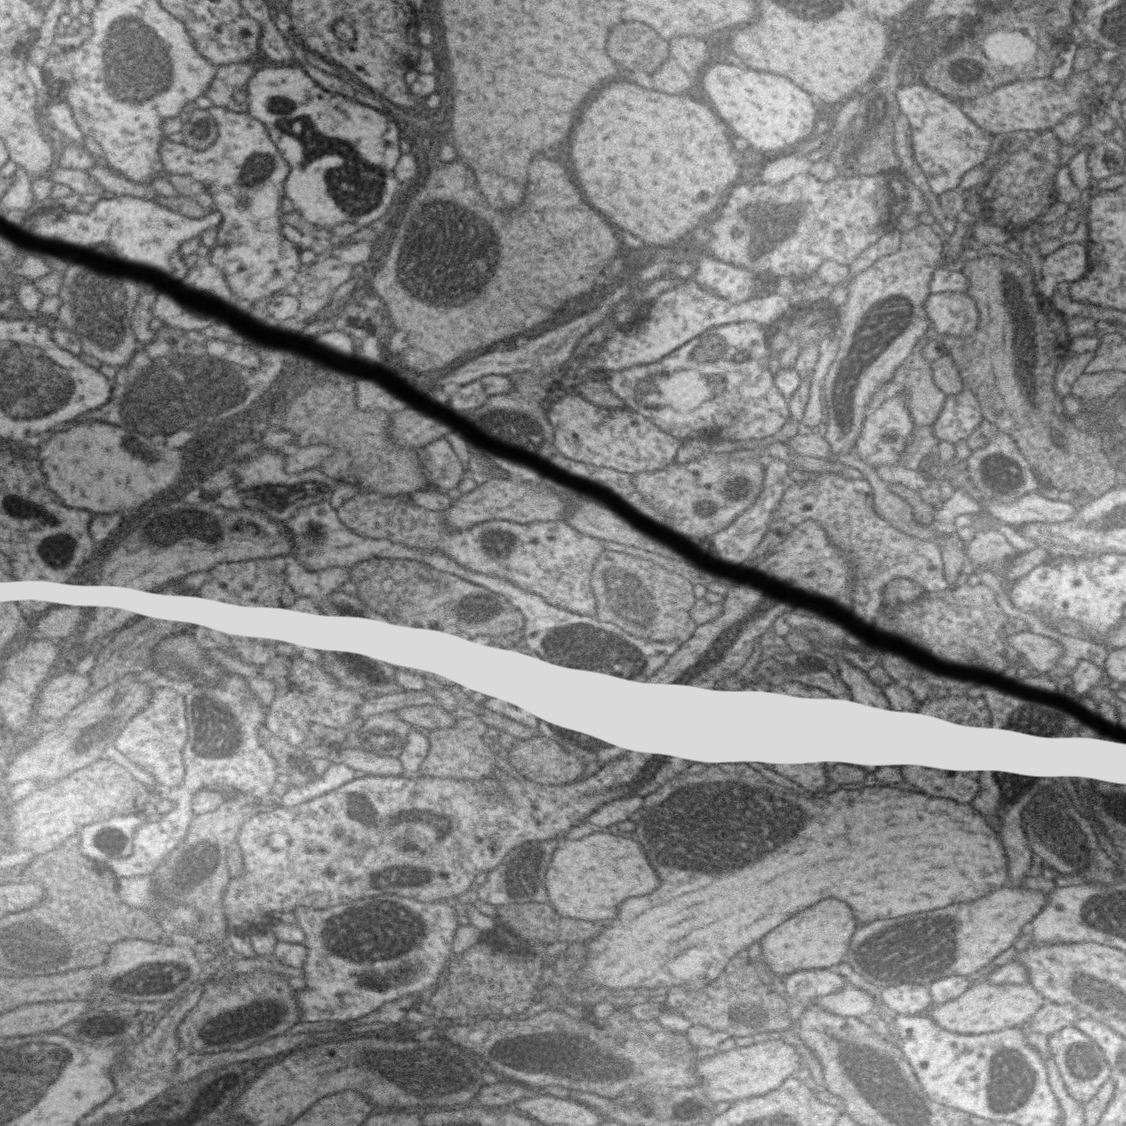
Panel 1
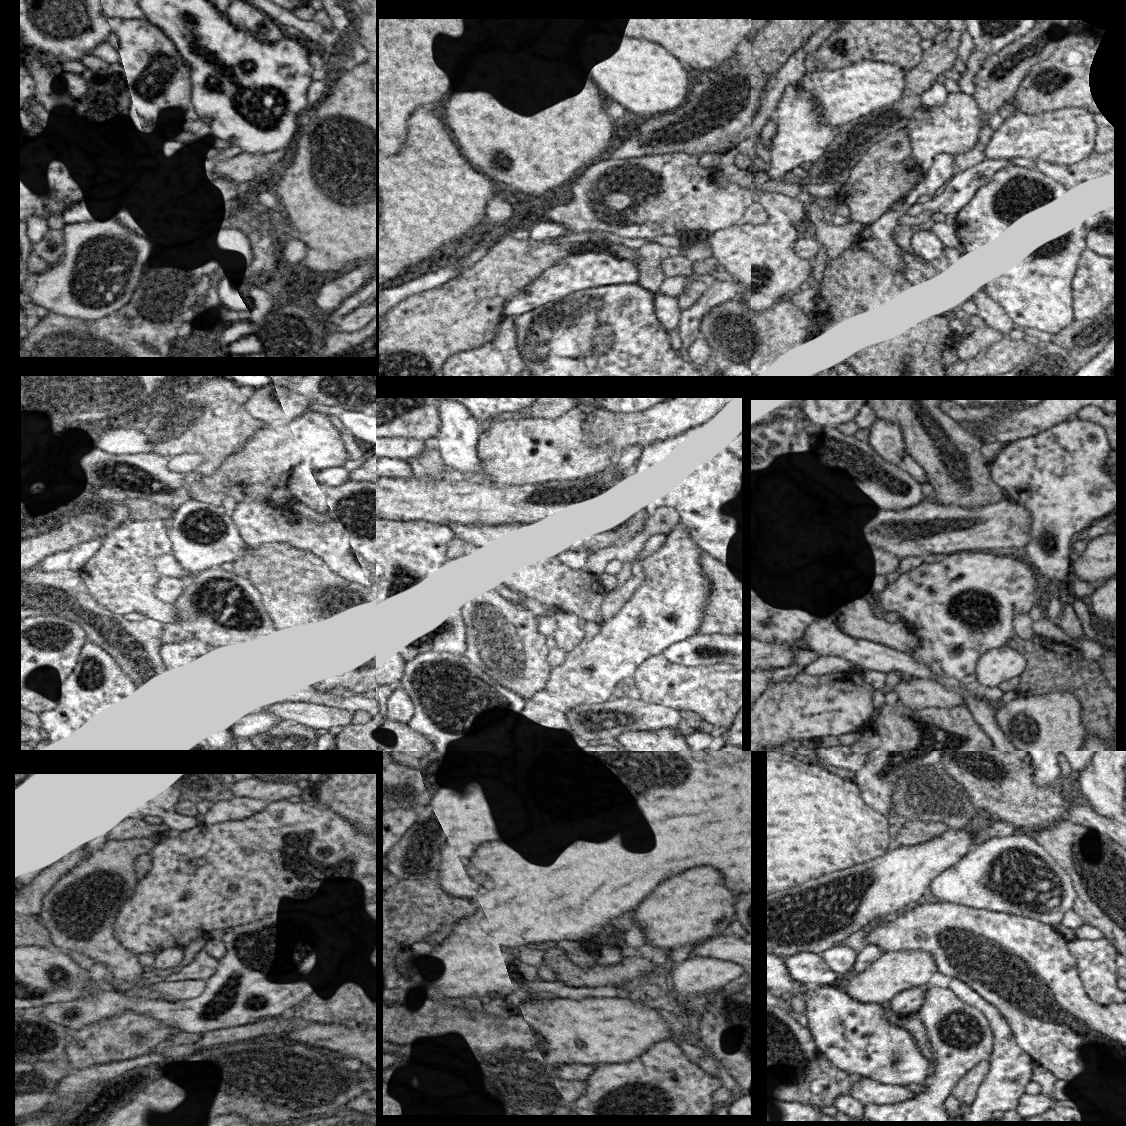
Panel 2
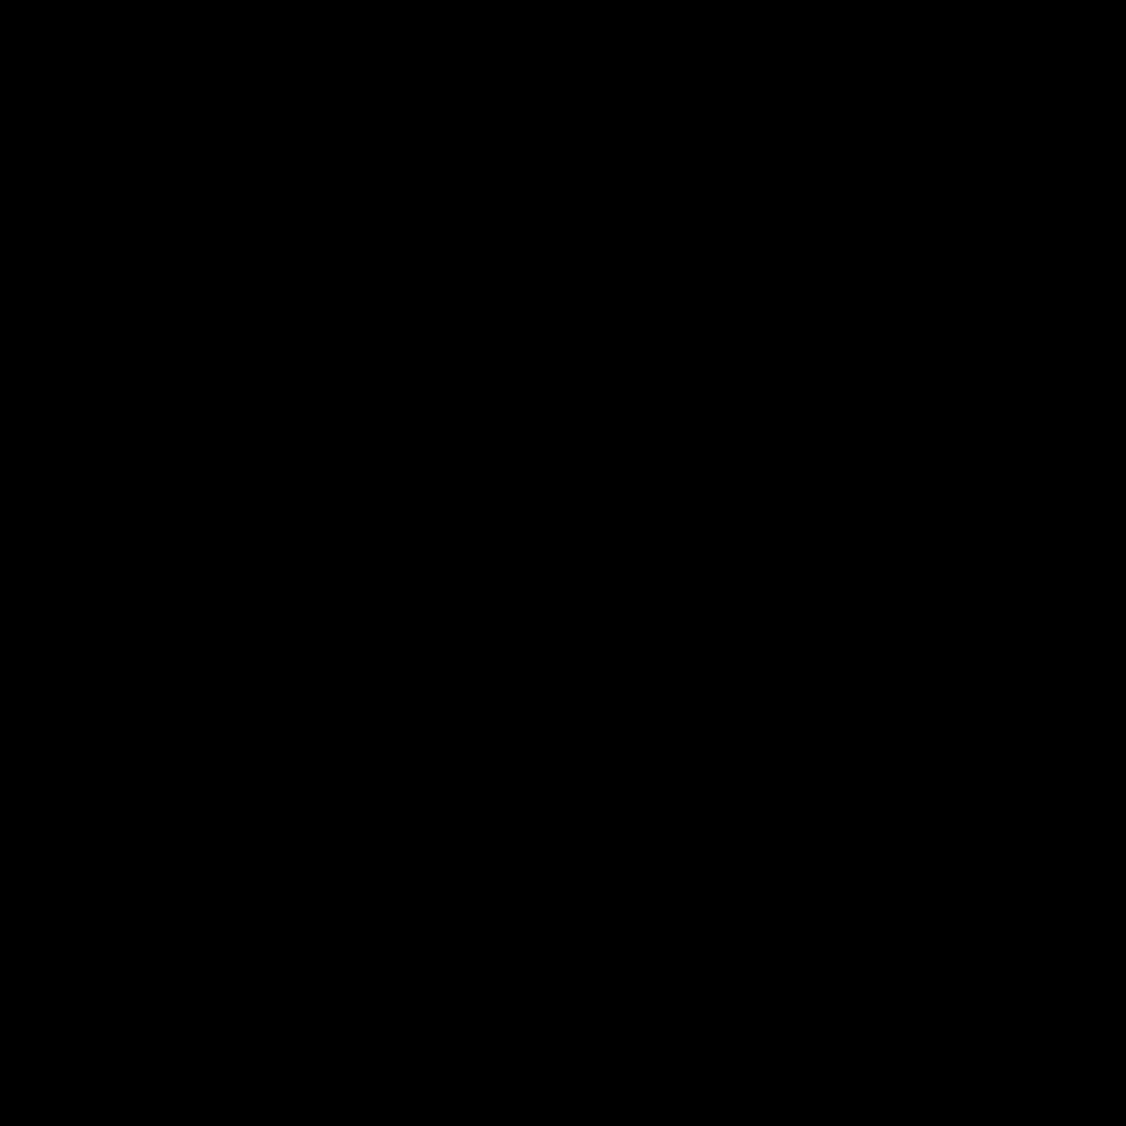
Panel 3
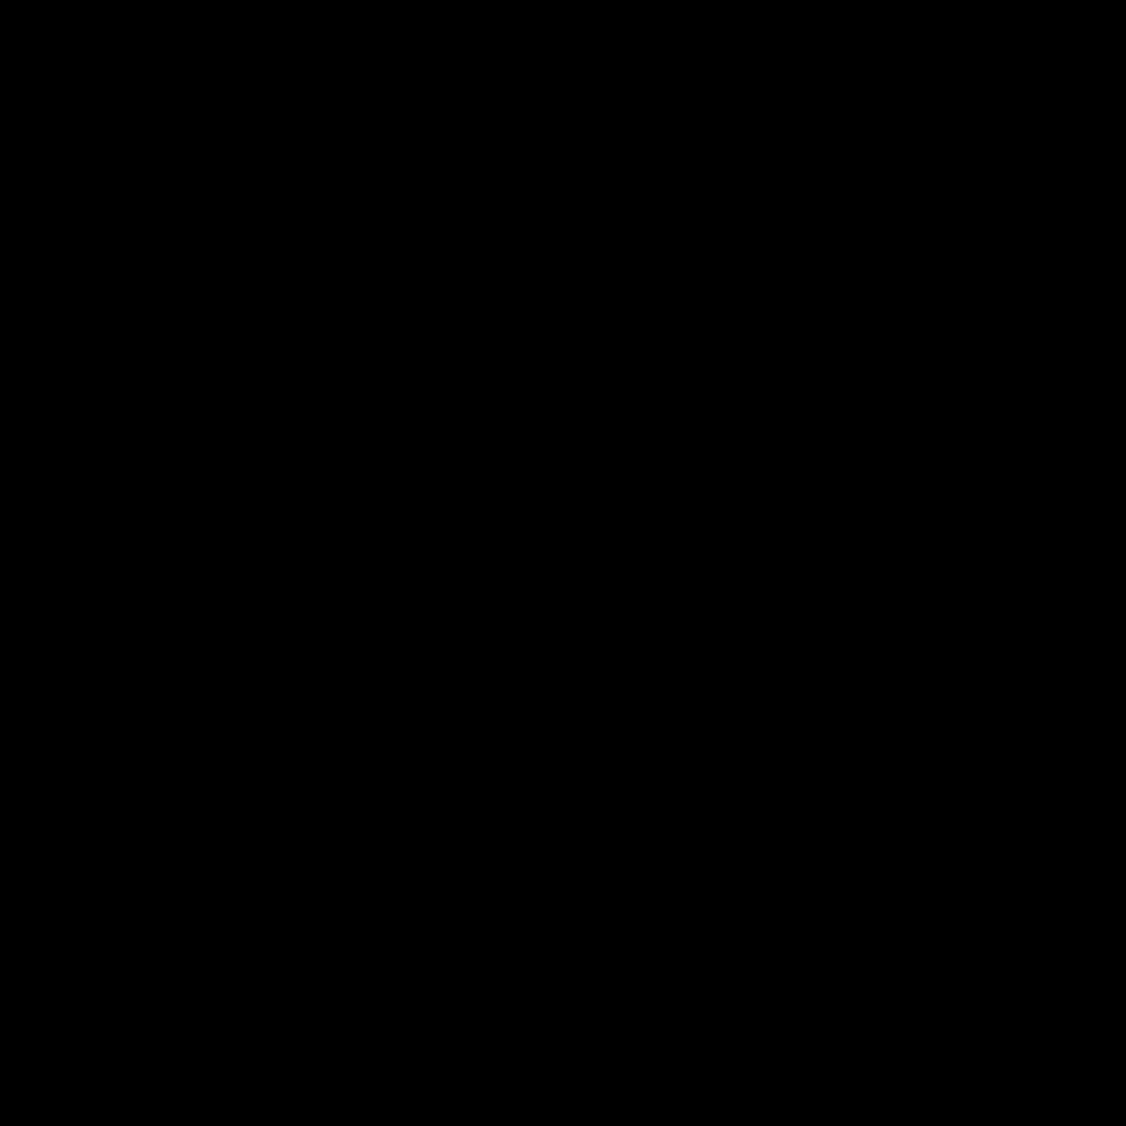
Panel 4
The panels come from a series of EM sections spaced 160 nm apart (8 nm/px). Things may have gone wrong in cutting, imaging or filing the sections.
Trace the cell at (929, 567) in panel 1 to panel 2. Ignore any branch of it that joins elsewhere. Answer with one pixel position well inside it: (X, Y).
(713, 495)

